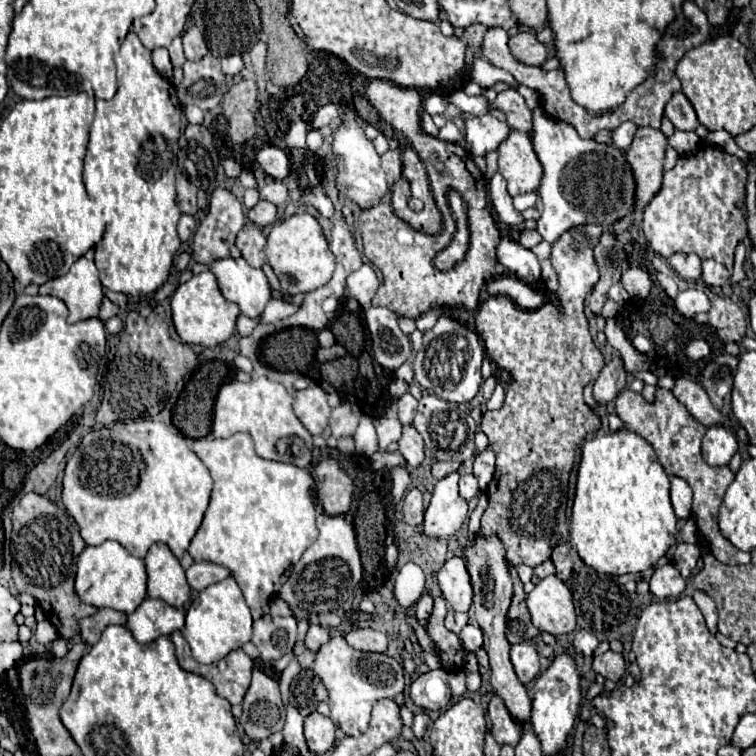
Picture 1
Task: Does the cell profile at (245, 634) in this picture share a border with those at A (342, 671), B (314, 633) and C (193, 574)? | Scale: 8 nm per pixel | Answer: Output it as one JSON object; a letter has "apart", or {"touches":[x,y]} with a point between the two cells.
{"A":"apart","B":"apart","C":{"touches":[212,584]}}

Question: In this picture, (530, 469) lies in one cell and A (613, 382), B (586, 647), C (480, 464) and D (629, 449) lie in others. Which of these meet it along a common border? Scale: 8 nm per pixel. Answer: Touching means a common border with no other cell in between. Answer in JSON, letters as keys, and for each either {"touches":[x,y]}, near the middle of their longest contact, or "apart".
{"A":{"touches":[599,371]},"B":"apart","C":{"touches":[494,465]},"D":{"touches":[587,436]}}

